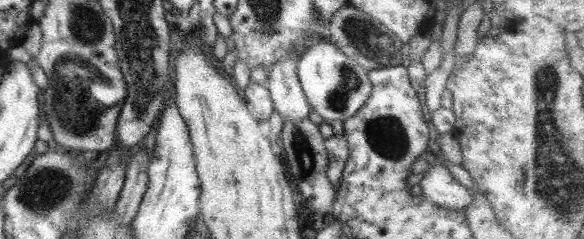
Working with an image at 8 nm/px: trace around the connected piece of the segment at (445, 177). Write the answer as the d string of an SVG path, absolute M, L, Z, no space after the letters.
M435 163L418 182L422 197L446 210L462 211L472 202L470 190L460 185L444 165Z

